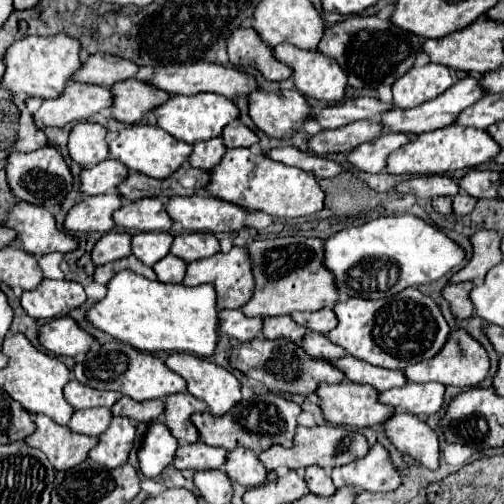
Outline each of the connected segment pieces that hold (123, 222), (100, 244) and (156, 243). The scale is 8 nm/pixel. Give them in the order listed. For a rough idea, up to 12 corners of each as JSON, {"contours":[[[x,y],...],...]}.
{"contours":[[[159,199],[125,201],[113,221],[129,233],[169,231]],[[105,233],[91,261],[105,265],[129,255],[129,233]],[[171,233],[131,235],[131,255],[151,267],[169,253]]]}

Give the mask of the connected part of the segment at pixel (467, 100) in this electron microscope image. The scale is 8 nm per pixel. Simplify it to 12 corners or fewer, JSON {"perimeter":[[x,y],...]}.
{"perimeter":[[465,77],[437,99],[389,109],[381,125],[391,133],[419,135],[453,123],[483,95]]}

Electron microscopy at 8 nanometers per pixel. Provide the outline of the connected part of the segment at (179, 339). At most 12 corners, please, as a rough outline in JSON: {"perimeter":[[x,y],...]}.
{"perimeter":[[121,271],[87,313],[145,353],[209,357],[213,285]]}

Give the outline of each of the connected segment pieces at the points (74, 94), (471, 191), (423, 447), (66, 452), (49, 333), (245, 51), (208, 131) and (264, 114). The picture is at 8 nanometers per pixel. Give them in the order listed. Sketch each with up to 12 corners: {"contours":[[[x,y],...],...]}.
{"contours":[[[69,83],[33,119],[63,127],[109,109],[107,87]],[[473,169],[459,189],[475,199],[497,195],[497,171]],[[393,413],[383,423],[401,455],[439,467],[439,437],[419,417]],[[33,415],[25,443],[57,471],[83,463],[97,437]],[[71,317],[39,327],[39,345],[53,355],[75,357],[95,339]],[[233,31],[227,55],[237,69],[255,67],[269,81],[291,77],[257,31]],[[217,93],[169,97],[151,111],[179,141],[219,137],[237,119]],[[251,91],[255,127],[287,139],[311,107],[299,91]]]}

